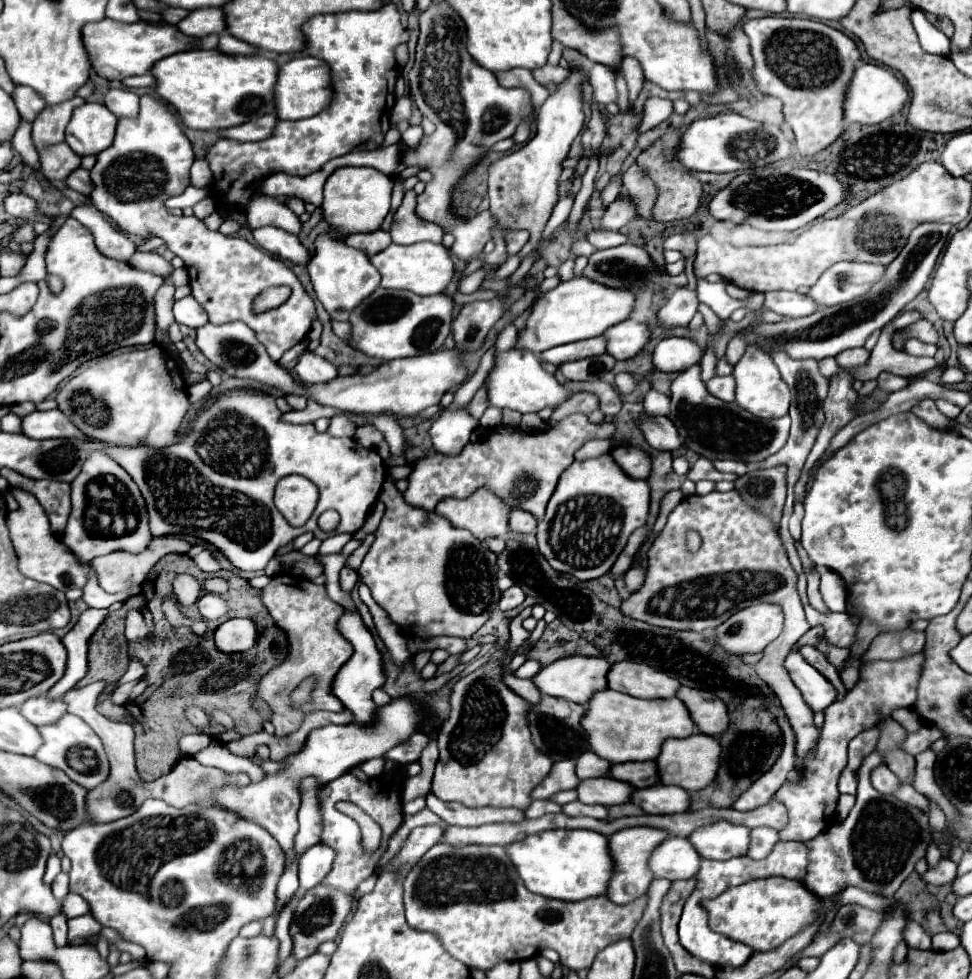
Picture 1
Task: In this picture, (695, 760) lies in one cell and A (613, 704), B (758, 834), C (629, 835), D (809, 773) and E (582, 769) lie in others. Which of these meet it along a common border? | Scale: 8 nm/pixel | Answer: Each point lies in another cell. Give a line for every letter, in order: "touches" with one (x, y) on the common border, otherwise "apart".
A: touches (673, 737)
B: apart
C: apart
D: apart
E: apart

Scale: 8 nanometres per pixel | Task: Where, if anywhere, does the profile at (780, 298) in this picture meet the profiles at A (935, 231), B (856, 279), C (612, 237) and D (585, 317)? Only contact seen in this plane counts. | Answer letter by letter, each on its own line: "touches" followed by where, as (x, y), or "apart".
A: touches (800, 316)
B: touches (811, 299)
C: apart
D: apart

